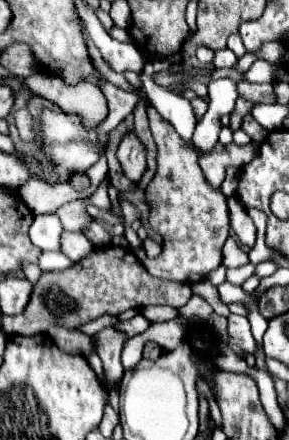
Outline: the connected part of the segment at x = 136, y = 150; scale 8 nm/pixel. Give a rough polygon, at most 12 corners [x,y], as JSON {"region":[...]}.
{"region":[[135,132],[123,134],[117,158],[137,184],[147,168],[147,148]]}

